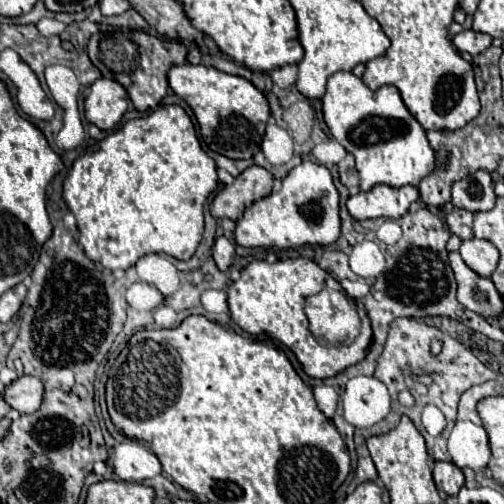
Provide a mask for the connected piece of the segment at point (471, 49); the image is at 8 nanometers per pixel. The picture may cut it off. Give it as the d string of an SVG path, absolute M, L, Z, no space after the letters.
M462 30L452 38L452 44L460 52L468 52L476 56L476 54L482 54L492 44L492 38L488 34L478 34L474 30Z

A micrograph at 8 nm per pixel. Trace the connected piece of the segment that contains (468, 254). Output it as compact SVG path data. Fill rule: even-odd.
M478 238L462 242L458 252L460 252L462 260L480 276L490 276L500 258L500 254L492 242L478 240Z

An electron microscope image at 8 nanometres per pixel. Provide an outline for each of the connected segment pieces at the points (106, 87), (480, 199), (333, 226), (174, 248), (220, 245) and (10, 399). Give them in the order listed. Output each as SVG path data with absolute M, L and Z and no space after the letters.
M112 78L96 80L90 86L90 92L84 102L88 122L96 124L100 130L112 130L122 120L126 108L128 92Z
M478 170L462 180L452 184L452 204L456 208L464 208L468 212L486 212L492 210L496 202L496 194L492 190L490 172Z
M304 160L282 180L282 188L254 202L236 222L234 238L244 248L296 248L305 244L330 245L340 236L338 190L326 166Z
M160 106L146 118L134 118L108 134L98 146L76 158L64 180L64 200L78 222L78 240L92 262L110 270L128 270L150 252L162 252L188 260L204 232L204 204L218 186L216 164L202 150L194 124L182 106Z
M226 236L216 238L214 248L212 248L212 256L214 256L214 262L216 262L218 270L226 272L226 270L234 264L234 260L236 260L236 250L234 250L234 244L232 244Z
M20 376L10 386L6 386L4 400L16 408L20 414L32 414L40 408L42 402L42 382L34 376Z

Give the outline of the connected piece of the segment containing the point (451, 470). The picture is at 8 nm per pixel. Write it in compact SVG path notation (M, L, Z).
M436 462L434 464L434 482L438 490L454 496L464 486L464 474L454 462Z

